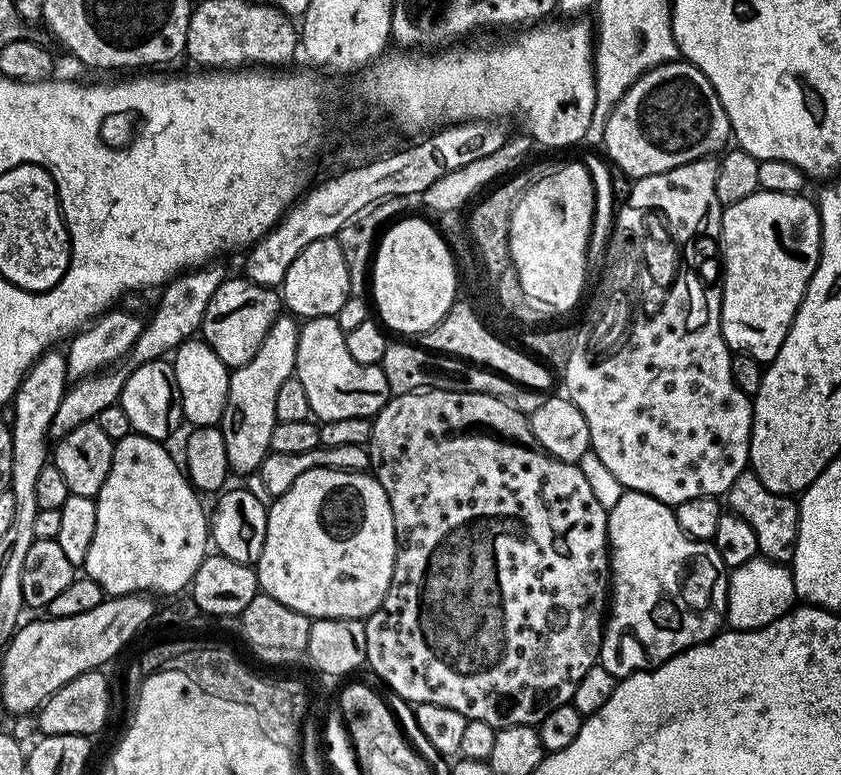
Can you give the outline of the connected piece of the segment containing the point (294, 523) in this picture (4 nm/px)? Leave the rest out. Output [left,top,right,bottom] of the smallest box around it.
[255,468,396,620]

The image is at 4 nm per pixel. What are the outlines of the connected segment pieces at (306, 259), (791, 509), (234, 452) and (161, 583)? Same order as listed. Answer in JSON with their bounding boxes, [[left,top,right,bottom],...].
[[278,236,351,321],[726,470,800,564],[218,314,300,474],[82,434,210,598]]

